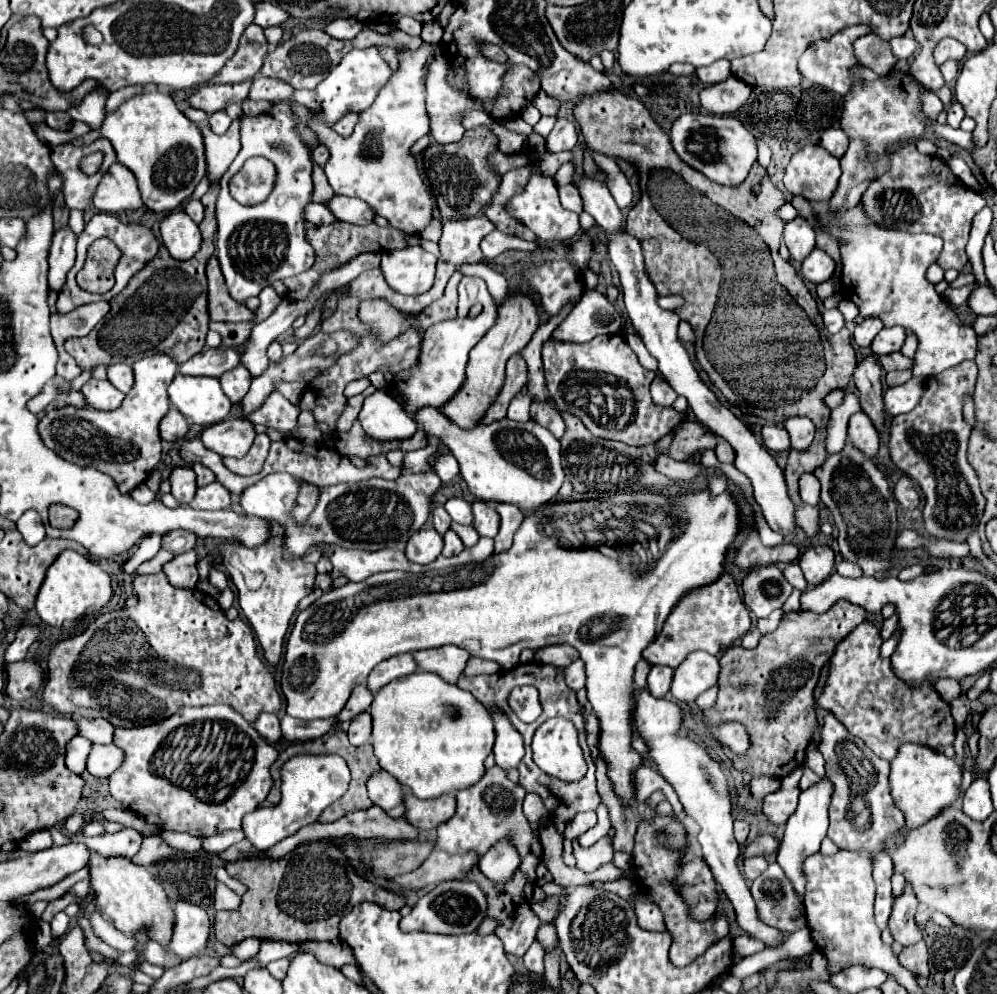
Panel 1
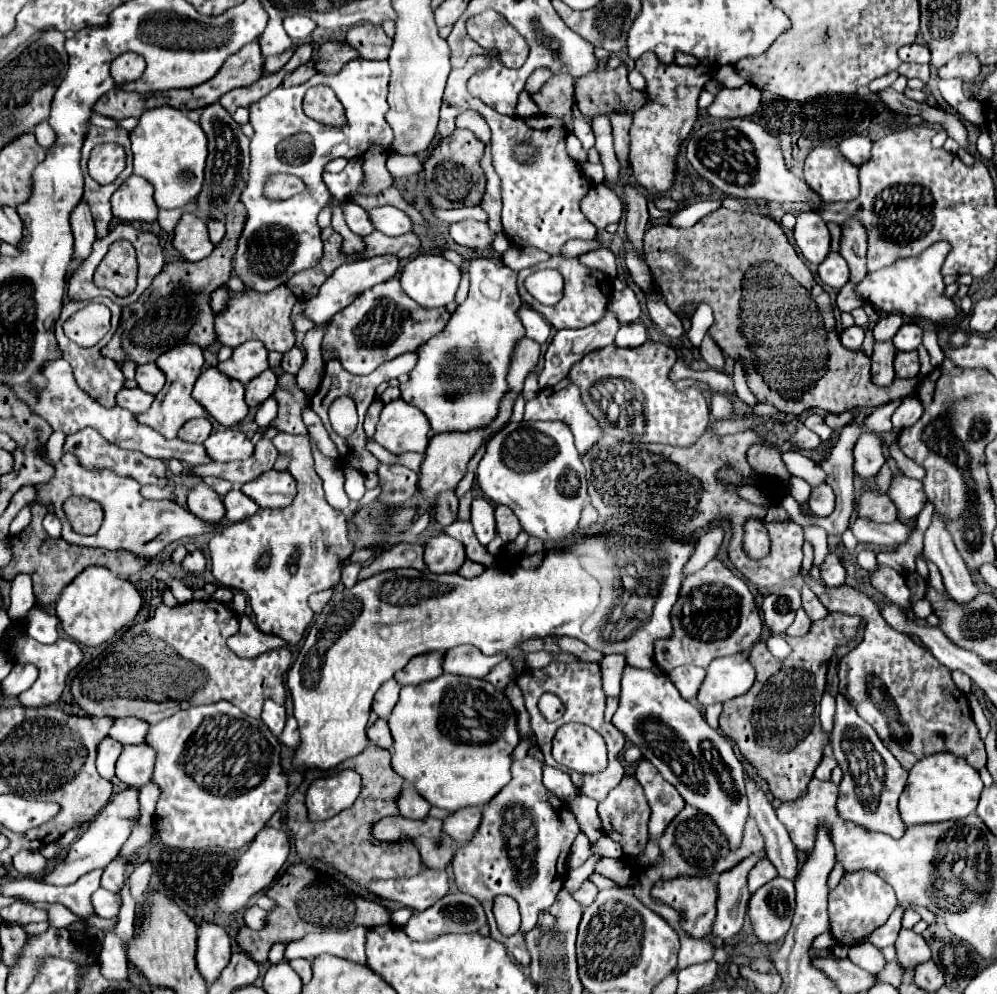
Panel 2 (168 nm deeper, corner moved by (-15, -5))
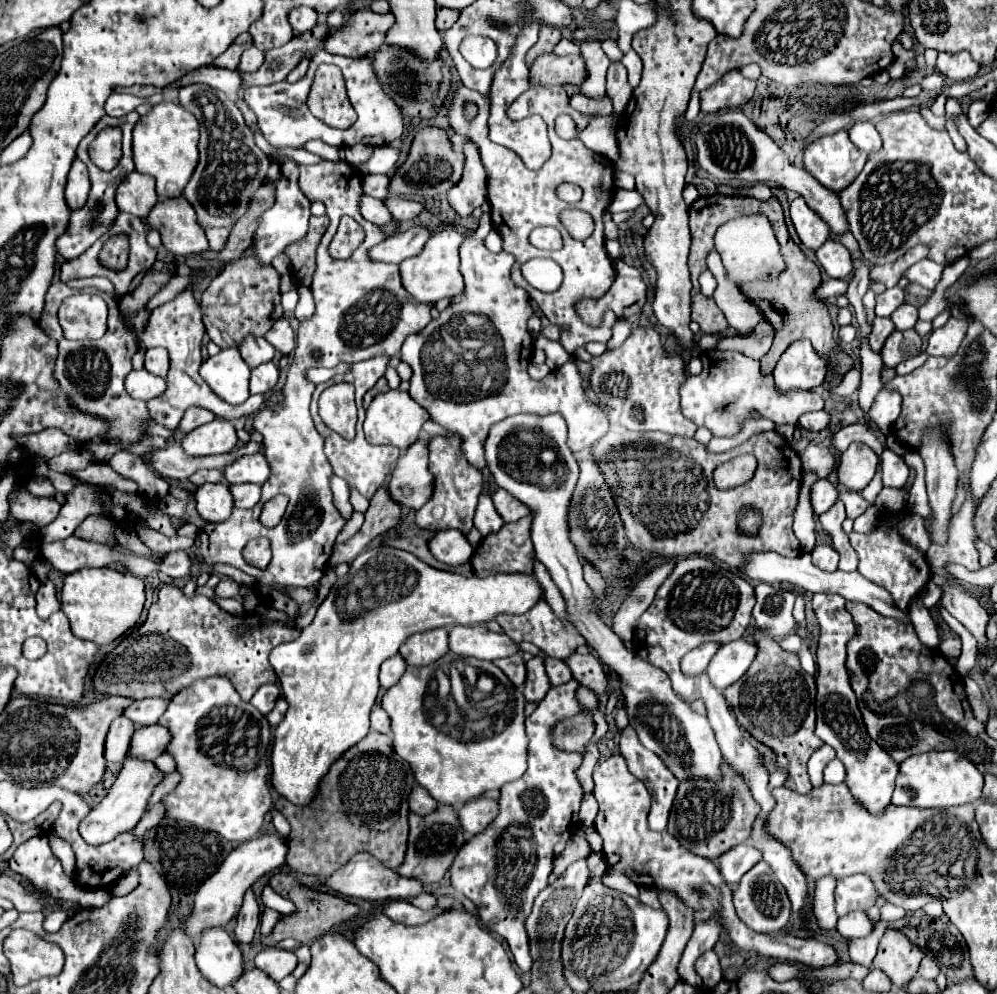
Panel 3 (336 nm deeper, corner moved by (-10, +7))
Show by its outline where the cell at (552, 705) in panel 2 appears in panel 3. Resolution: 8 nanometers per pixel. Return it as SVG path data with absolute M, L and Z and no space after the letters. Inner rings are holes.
M577 681L551 687L533 715L527 717L527 771L521 779L505 783L499 789L497 817L459 849L449 869L453 889L471 899L479 909L481 923L509 943L513 959L521 971L531 969L525 919L531 913L537 893L549 885L555 859L553 849L557 841L567 841L577 833L575 825L583 789L575 777L575 769L581 765L583 757L579 753L563 753L555 749L549 739L553 723L581 711L575 699L577 687Z

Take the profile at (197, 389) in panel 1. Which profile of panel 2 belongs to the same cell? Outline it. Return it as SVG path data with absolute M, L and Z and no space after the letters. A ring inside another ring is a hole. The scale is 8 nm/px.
M216 367L206 369L198 377L192 397L196 397L196 401L208 411L208 415L224 427L232 427L248 415L244 385L220 373Z

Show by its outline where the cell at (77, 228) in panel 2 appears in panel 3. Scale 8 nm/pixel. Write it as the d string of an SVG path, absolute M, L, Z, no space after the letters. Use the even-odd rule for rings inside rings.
M75 159L71 171L69 171L69 181L65 187L65 199L71 211L83 209L89 197L89 175L87 175L87 167Z

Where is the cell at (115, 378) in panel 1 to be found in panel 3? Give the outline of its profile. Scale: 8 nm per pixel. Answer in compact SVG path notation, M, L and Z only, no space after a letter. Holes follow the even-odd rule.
M147 349L145 351L145 369L153 375L165 377L167 369L169 369L169 357L165 349Z

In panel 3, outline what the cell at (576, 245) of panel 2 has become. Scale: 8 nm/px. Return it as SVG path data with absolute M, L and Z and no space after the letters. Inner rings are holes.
M606 211L603 215L604 237L606 240L618 239L618 225L612 220L611 213Z

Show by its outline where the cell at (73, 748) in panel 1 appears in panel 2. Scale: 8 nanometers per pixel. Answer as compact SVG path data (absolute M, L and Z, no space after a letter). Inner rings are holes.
M106 737L100 745L98 745L98 759L96 759L96 769L104 779L112 779L116 773L116 761L122 753L122 743L118 743L116 739Z

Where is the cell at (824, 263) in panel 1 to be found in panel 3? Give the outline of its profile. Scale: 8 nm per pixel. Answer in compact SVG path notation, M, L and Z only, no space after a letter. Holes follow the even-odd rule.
M827 239L825 245L821 245L815 251L821 267L825 269L825 273L829 277L837 277L837 279L845 279L851 273L851 259L849 259L849 251L833 239Z

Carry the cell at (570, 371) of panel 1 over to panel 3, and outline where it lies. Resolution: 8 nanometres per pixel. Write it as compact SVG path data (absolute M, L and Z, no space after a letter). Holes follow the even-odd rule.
M637 327L627 337L627 341L621 347L605 351L601 357L591 359L591 389L597 393L599 401L609 407L609 421L613 425L621 425L629 431L665 431L669 435L681 435L681 437L693 437L697 431L697 425L687 421L683 417L679 407L679 389L687 379L685 359L679 353L667 353L663 349L661 337L651 327Z

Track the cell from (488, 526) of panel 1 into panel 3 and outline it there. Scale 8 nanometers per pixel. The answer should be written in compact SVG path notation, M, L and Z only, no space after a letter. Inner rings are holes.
M499 489L499 491L493 493L493 503L495 503L495 509L503 517L505 523L513 523L513 521L519 521L521 517L529 515L529 509L523 507L521 501L517 501L515 497L511 497L503 489Z

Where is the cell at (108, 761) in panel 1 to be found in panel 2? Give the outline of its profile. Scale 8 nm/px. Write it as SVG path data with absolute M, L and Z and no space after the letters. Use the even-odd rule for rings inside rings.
M124 745L116 763L116 777L126 785L142 787L152 779L156 753L150 745Z

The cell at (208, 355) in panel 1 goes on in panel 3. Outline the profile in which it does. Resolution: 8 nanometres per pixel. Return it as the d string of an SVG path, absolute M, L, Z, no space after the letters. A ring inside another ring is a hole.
M245 337L239 345L239 353L243 361L253 369L257 365L267 363L273 359L275 349L265 341L264 337Z

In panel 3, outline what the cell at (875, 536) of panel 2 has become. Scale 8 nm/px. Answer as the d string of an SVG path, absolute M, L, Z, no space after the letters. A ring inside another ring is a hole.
M841 493L839 499L845 503L845 509L847 509L847 517L849 519L857 519L859 515L863 515L871 507L871 503L865 501L861 497L861 493Z

